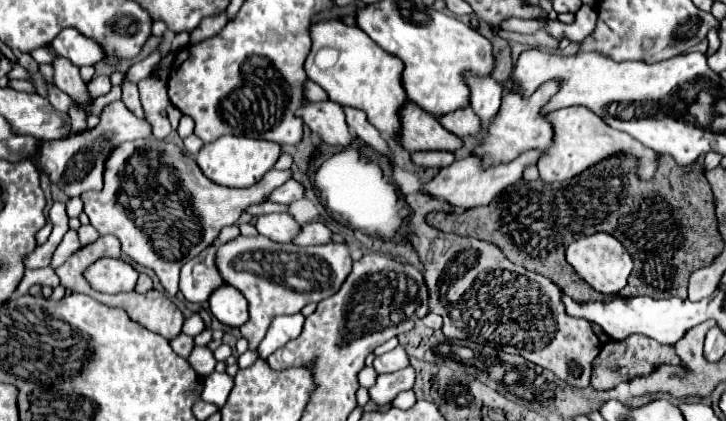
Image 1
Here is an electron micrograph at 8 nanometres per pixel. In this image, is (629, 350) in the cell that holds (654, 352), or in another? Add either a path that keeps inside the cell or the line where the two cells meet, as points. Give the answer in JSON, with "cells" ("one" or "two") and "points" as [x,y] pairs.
{"cells":"one","points":[[644,353],[638,348]]}

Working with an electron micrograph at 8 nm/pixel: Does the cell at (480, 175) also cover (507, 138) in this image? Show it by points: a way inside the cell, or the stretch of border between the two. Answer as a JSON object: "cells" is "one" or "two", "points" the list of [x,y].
{"cells":"two","points":[[474,155],[480,156],[483,159],[484,165],[493,165],[499,162],[510,162],[527,150],[546,149]]}

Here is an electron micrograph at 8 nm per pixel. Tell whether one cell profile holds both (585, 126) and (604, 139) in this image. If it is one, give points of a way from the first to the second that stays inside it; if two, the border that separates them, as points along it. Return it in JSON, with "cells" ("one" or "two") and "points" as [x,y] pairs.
{"cells":"one","points":[[595,136]]}

